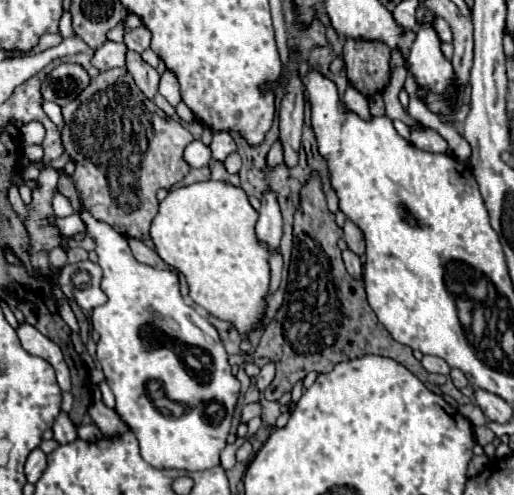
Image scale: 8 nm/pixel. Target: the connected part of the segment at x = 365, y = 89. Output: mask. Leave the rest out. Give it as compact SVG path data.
M356 42L344 44L346 78L366 98L382 92L390 82L390 50L380 42Z

